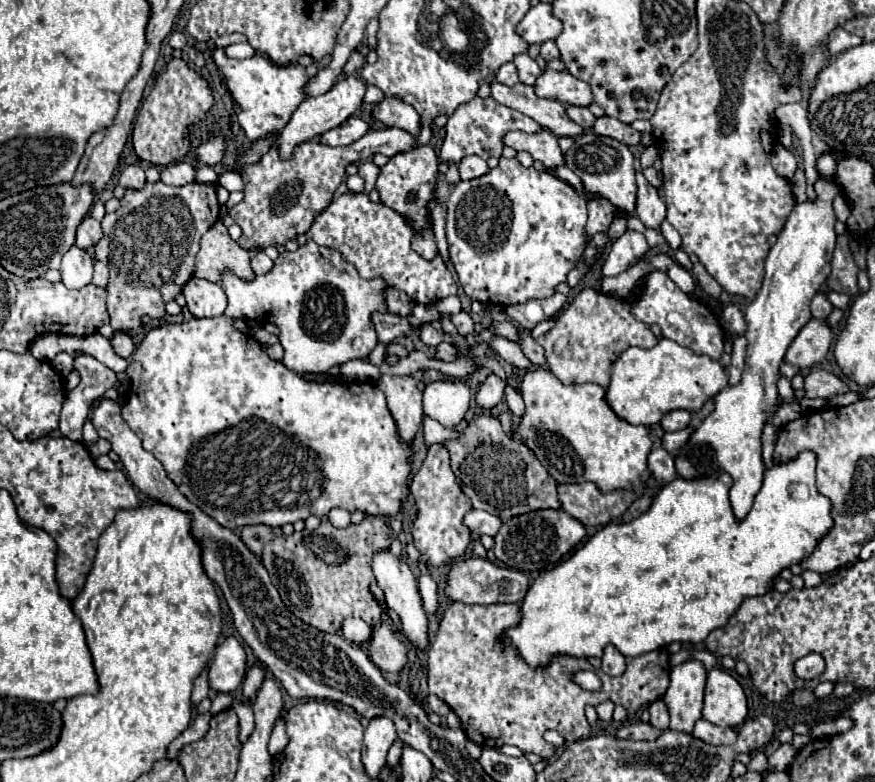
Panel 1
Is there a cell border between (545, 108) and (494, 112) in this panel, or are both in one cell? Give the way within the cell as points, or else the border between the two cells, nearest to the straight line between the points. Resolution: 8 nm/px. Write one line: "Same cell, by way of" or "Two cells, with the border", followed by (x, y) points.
Two cells, with the border (491, 96), (497, 103), (520, 111), (527, 117), (531, 117), (544, 129)

